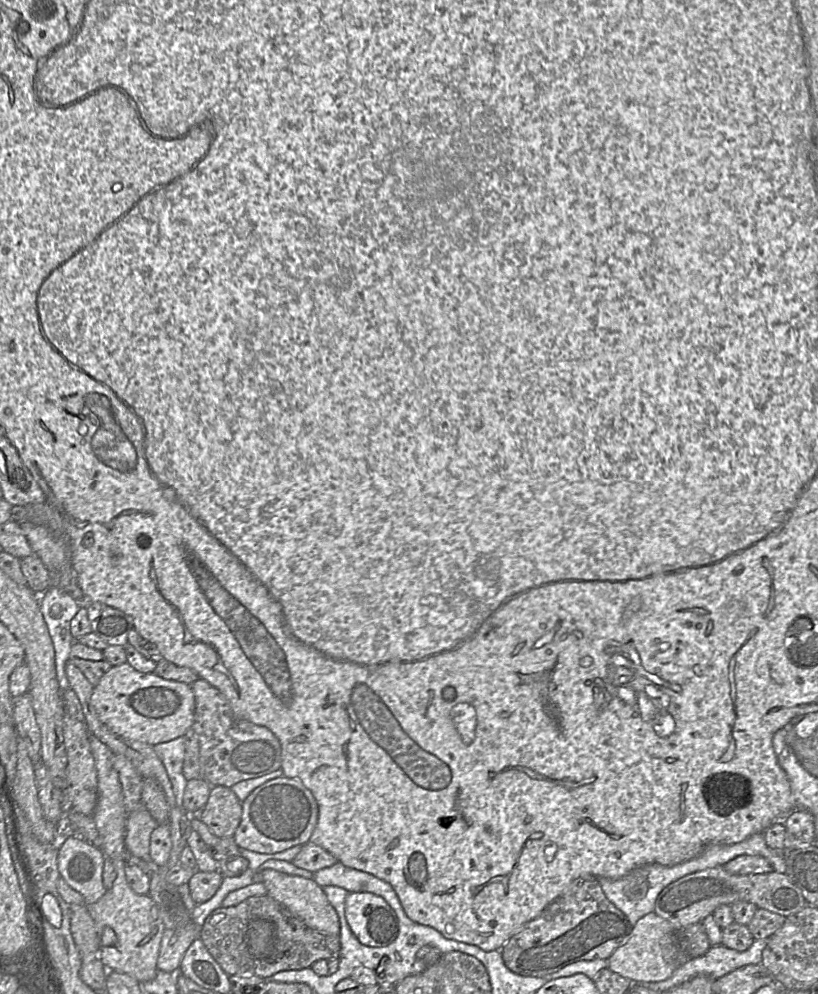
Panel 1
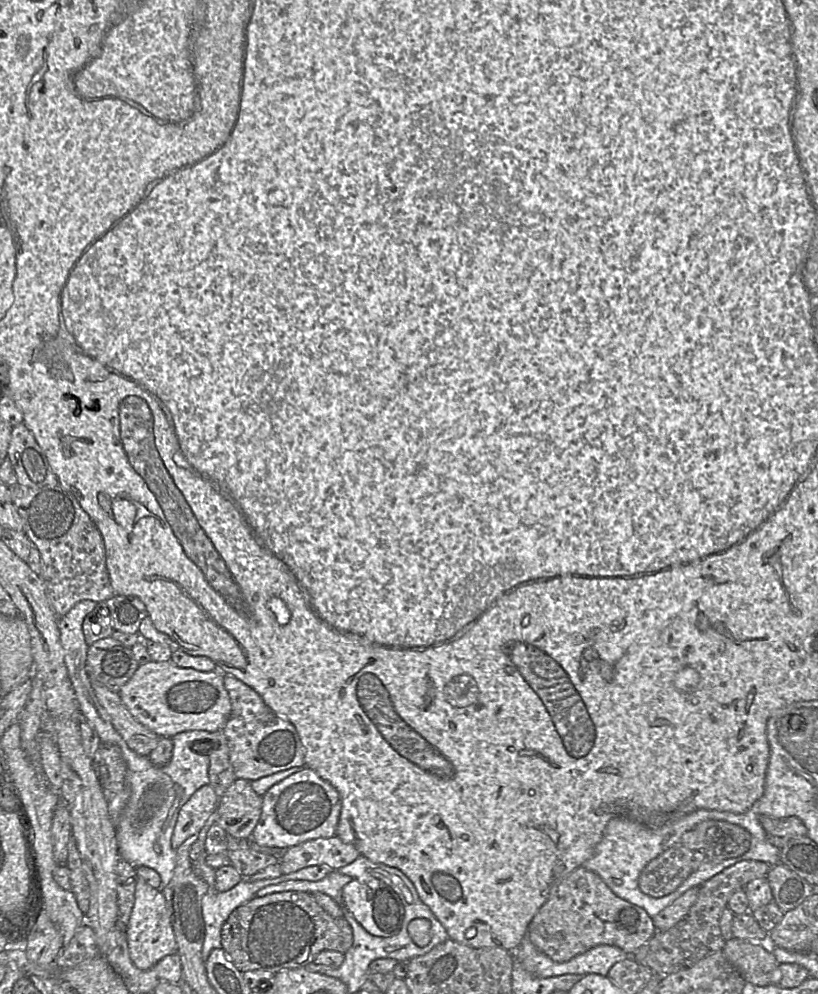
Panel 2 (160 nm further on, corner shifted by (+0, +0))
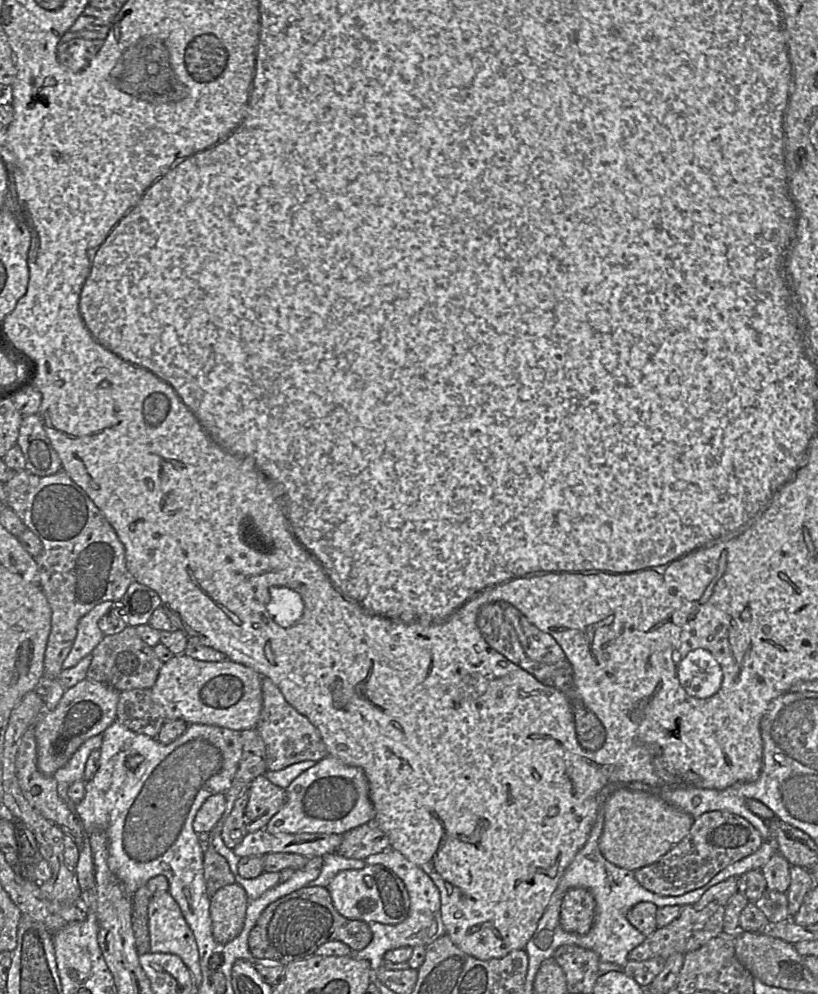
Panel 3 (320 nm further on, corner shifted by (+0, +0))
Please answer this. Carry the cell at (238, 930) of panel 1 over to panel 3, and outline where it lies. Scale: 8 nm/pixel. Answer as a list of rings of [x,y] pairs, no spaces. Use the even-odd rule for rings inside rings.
[[[305,886],[277,899],[263,910],[248,935],[248,946],[255,963],[287,965],[314,955],[322,944],[329,941],[341,941],[352,951],[360,951],[371,942],[372,937],[366,922],[345,918],[337,912],[326,887]]]

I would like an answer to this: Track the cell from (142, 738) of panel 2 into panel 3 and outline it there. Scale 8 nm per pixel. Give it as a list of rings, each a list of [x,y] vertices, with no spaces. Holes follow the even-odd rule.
[[[148,688],[120,692],[117,720],[130,730],[155,739],[166,722]]]

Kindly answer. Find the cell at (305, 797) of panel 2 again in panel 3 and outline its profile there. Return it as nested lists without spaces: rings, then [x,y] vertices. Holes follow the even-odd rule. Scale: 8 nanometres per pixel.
[[[328,756],[304,771],[285,789],[284,806],[267,823],[264,830],[270,834],[325,833],[344,834],[373,821],[374,808],[369,796],[369,784],[362,769],[344,764]]]

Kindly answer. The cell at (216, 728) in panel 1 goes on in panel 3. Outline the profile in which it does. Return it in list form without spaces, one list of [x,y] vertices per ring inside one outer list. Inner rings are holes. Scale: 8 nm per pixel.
[[[268,678],[262,679],[261,687],[262,710],[254,729],[265,745],[267,771],[279,771],[304,761],[317,763],[328,757],[327,748],[316,727],[286,702],[279,688]]]

